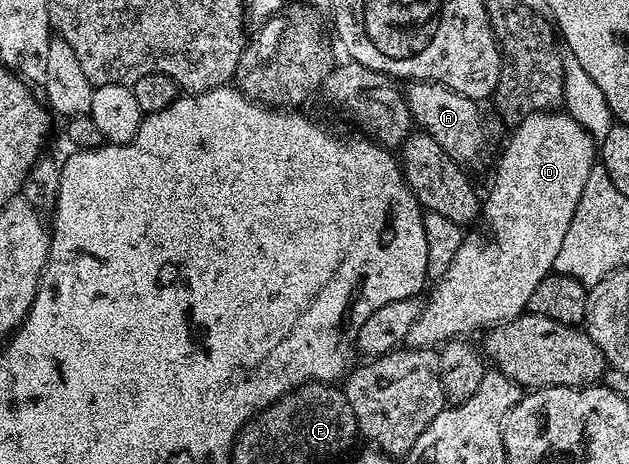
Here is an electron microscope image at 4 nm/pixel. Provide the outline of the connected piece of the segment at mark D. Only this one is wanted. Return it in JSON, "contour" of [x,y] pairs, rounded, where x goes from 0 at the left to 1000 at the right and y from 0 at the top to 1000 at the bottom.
{"contour":[[[890,237],[844,241],[825,267],[812,278],[814,295],[795,336],[795,356],[789,362],[789,390],[782,407],[766,431],[766,474],[776,481],[782,498],[782,526],[769,509],[738,513],[727,543],[711,573],[709,586],[692,606],[693,623],[679,631],[680,649],[672,649],[652,720],[645,720],[642,741],[652,750],[685,750],[704,744],[707,733],[750,720],[755,707],[774,709],[777,703],[800,698],[820,681],[835,679],[843,634],[882,580],[887,537],[900,515],[900,494],[906,489],[906,470],[919,453],[925,409],[932,409],[932,384],[951,349],[951,310],[941,291],[913,254]]]}

